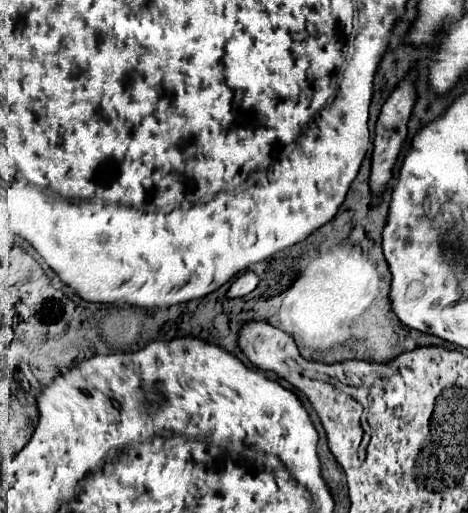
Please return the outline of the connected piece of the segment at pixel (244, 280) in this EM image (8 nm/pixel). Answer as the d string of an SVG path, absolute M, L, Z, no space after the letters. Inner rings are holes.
M244 273L244 275L240 275L240 277L230 285L228 297L230 297L230 299L244 297L244 295L248 295L250 291L254 291L256 283L258 283L258 277L256 277L254 273Z

